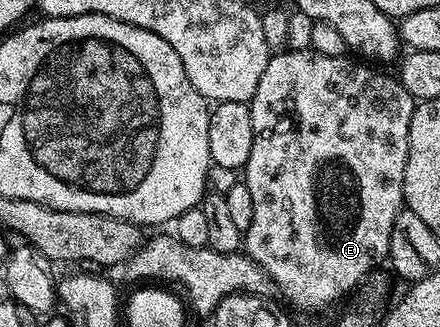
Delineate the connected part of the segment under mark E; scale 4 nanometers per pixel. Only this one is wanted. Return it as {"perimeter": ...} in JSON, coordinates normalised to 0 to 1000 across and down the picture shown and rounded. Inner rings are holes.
{"perimeter":[[[705,144],[689,147],[627,156],[611,171],[605,217],[595,217],[595,245],[586,251],[586,278],[577,278],[568,312],[577,376],[577,450],[568,450],[568,486],[550,520],[550,563],[568,572],[568,596],[577,609],[577,682],[568,682],[568,694],[552,703],[550,761],[568,792],[577,792],[577,804],[595,813],[614,853],[623,853],[634,905],[645,905],[668,942],[736,945],[743,933],[759,930],[780,896],[798,899],[836,838],[861,813],[855,807],[882,786],[886,706],[895,694],[895,670],[918,627],[918,526],[932,364],[950,312],[893,226],[889,235],[882,223],[861,223],[855,214],[861,208],[816,183],[791,187],[789,171],[723,168]]]}

